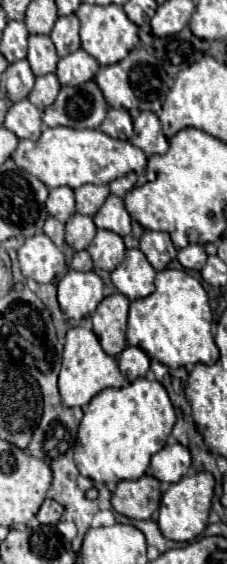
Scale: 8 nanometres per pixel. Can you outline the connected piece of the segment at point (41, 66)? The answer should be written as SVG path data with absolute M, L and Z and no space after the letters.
M30 36L28 62L32 66L34 76L44 76L44 74L56 72L58 60L60 58L56 54L54 42L48 36Z

